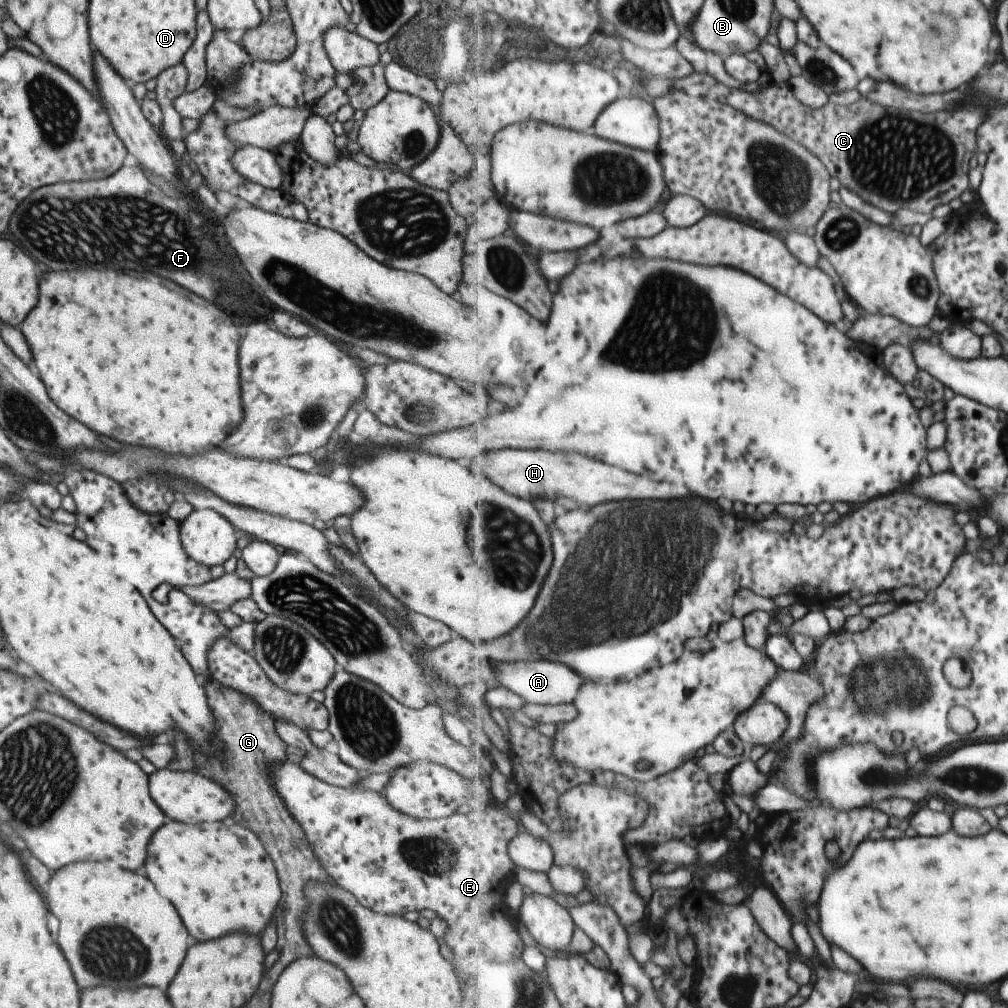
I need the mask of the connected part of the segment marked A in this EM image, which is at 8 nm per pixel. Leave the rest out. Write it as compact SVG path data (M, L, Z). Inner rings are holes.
M548 660L500 663L499 665L495 664L493 670L497 684L513 690L515 694L524 698L528 703L535 703L536 705L573 703L581 690L581 686L587 682L581 673L565 663Z

